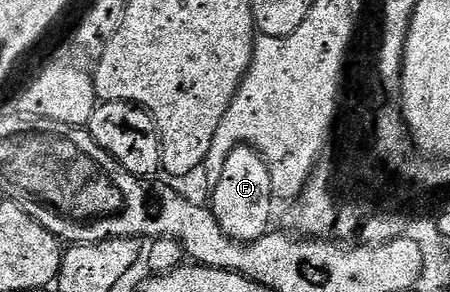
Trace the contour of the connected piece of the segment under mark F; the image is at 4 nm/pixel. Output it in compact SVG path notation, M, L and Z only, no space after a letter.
M236 147L220 167L220 179L212 187L210 210L222 225L222 233L240 243L252 243L269 234L274 196L270 185L270 169L253 147Z

